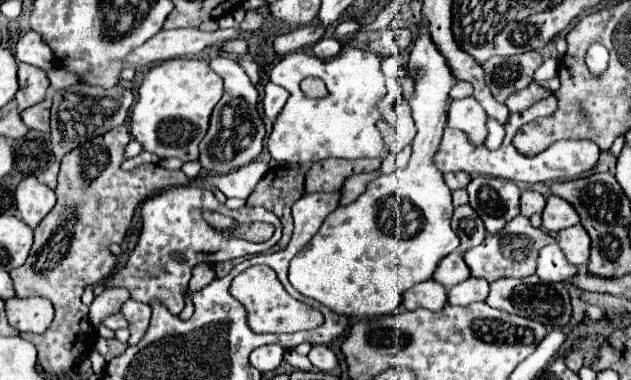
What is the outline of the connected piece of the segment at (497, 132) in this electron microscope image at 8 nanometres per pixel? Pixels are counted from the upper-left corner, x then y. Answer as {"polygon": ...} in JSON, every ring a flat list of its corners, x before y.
{"polygon":[[488,118,488,138,484,144,488,146,488,150,496,150,496,148,500,148,502,140,504,140,504,128,496,120]]}

